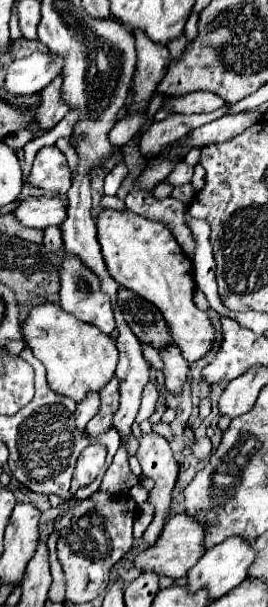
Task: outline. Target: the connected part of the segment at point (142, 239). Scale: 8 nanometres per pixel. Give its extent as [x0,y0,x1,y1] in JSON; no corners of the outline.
[97,209,215,363]

